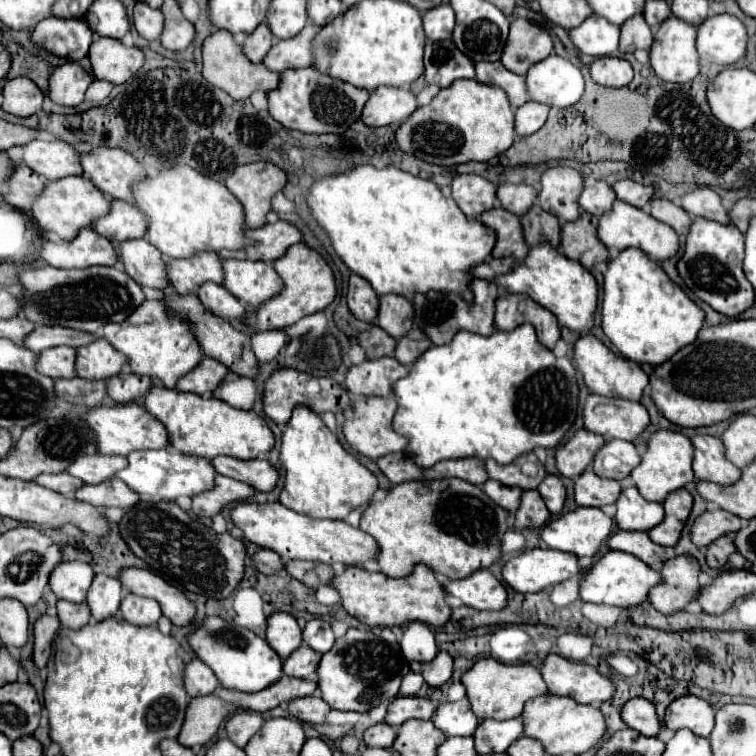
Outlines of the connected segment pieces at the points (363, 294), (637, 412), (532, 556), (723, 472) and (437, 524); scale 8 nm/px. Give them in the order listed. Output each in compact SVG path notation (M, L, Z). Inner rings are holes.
M350 275L348 279L348 309L360 321L372 323L378 313L378 295L370 287L370 283L358 275Z
M588 395L582 409L584 429L604 439L634 441L648 425L648 411L638 401Z
M528 549L502 567L504 581L518 593L536 593L578 575L574 555L554 549Z
M694 435L690 437L694 445L694 475L702 481L712 481L720 485L732 485L740 477L740 469L724 457L724 447L718 437Z
M420 479L392 485L382 501L372 499L362 513L360 529L376 539L376 561L386 577L404 577L416 563L424 563L438 577L460 579L476 569L488 569L500 559L500 541L508 531L506 515L480 487L468 481Z

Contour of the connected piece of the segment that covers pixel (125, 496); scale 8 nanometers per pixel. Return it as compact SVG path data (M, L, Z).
M116 477L102 481L98 485L82 485L74 497L94 507L122 507L122 509L132 507L140 499L126 483L122 483Z

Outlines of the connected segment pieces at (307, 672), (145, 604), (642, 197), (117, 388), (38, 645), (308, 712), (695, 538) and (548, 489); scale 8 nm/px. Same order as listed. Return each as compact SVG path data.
M298 647L286 661L284 661L284 673L290 677L314 677L318 671L318 659L322 655L316 653L310 647Z
M126 593L120 603L120 613L126 621L134 625L156 625L162 617L160 605L150 597L140 597L134 593Z
M622 179L612 185L616 191L616 197L624 203L630 203L634 207L644 207L652 199L652 187L644 187L640 183L634 183L632 179Z
M118 373L106 379L106 393L114 403L130 403L134 399L142 399L152 385L150 379L132 373Z
M42 615L34 625L34 663L42 669L52 655L52 641L60 629L60 619Z
M310 695L310 697L302 697L302 699L294 699L288 703L290 707L290 713L298 719L298 721L304 721L304 723L312 723L312 725L322 725L326 723L326 715L330 713L330 705L316 697L316 695Z
M714 509L702 513L692 529L690 529L690 541L698 547L708 547L714 539L718 539L724 533L736 533L742 527L742 519L724 511L724 509Z
M546 475L546 479L538 485L538 493L542 495L542 499L552 515L558 515L562 511L564 499L566 499L566 489L564 489L560 477Z

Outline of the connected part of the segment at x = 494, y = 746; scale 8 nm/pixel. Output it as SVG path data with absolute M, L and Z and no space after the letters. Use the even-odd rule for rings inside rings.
M484 719L474 733L476 751L480 755L490 755L490 751L492 753L506 751L522 735L524 735L522 719L510 719L510 721Z

